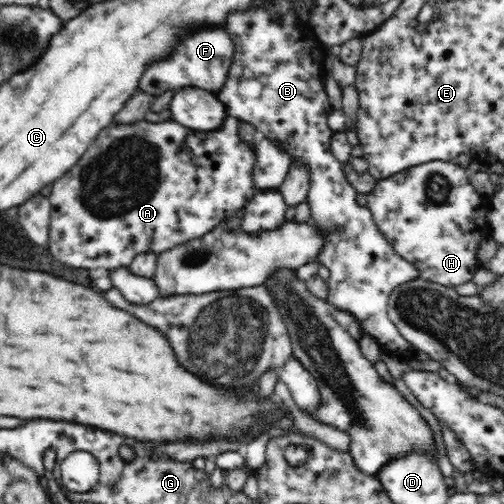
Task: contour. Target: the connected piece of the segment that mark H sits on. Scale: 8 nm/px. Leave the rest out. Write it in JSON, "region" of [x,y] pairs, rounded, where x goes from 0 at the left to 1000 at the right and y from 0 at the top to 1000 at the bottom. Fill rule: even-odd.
{"region":[[[849,319],[748,359],[746,369],[728,383],[726,409],[752,460],[770,474],[786,504],[833,538],[833,554],[903,571],[937,556],[956,530],[944,510],[944,496],[956,472],[972,468],[966,440],[970,403],[972,391],[944,381],[933,363],[933,347],[905,319]]]}

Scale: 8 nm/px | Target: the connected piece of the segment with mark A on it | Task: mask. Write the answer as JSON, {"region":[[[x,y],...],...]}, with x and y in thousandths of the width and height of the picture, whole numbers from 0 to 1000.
{"region":[[[452,230],[433,258],[417,258],[417,262],[393,262],[369,254],[343,236],[294,242],[286,234],[266,242],[266,246],[222,244],[218,250],[204,254],[198,266],[175,288],[163,313],[131,345],[115,351],[115,357],[101,365],[103,377],[95,389],[101,405],[97,498],[107,504],[111,516],[119,516],[119,520],[127,520],[135,528],[151,528],[151,536],[159,536],[159,532],[167,532],[167,536],[183,536],[183,532],[232,534],[254,530],[266,510],[276,504],[294,498],[315,504],[353,488],[353,484],[365,484],[373,476],[385,476],[385,472],[397,472],[397,468],[413,464],[417,456],[425,456],[429,446],[448,437],[448,433],[466,433],[468,421],[476,413],[486,413],[508,381],[500,357],[500,339],[508,321],[506,292],[484,282],[472,270],[470,254],[478,242],[480,238]]]}

